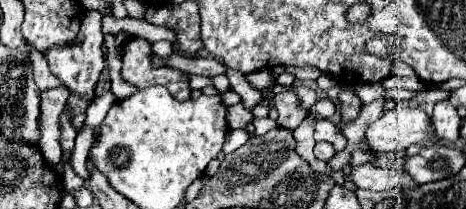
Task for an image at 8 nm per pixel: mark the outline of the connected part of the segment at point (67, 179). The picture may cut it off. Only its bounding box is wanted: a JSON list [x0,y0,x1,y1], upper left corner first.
[64,163,84,191]

